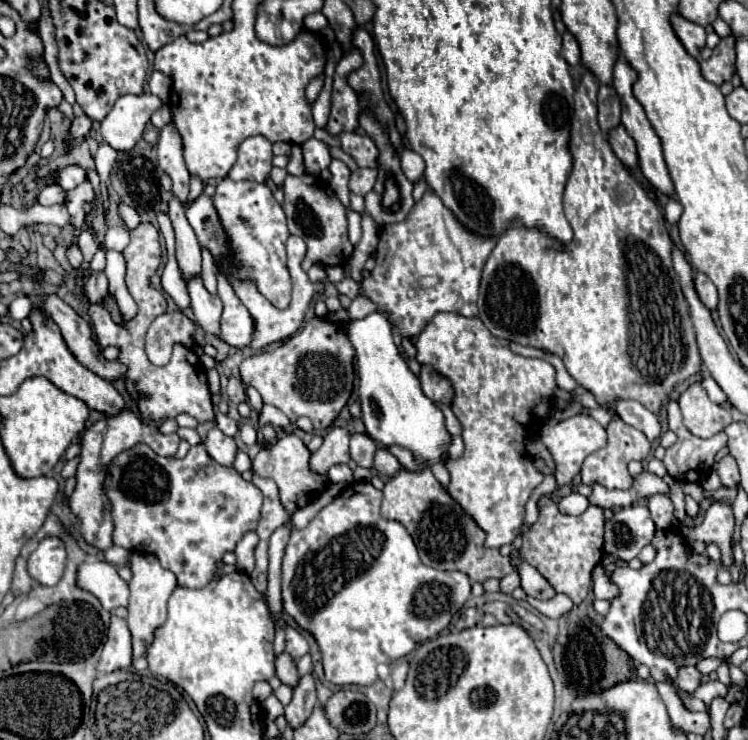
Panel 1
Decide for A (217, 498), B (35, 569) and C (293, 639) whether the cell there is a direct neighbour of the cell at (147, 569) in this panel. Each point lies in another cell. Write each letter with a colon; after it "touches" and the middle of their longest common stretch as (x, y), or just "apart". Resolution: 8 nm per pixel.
A: touches (159, 563)
B: apart
C: apart

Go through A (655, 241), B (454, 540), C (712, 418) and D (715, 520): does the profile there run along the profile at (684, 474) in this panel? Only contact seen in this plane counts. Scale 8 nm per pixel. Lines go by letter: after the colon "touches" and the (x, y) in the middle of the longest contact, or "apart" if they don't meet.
A: touches (667, 403)
B: apart
C: touches (689, 430)
D: apart

